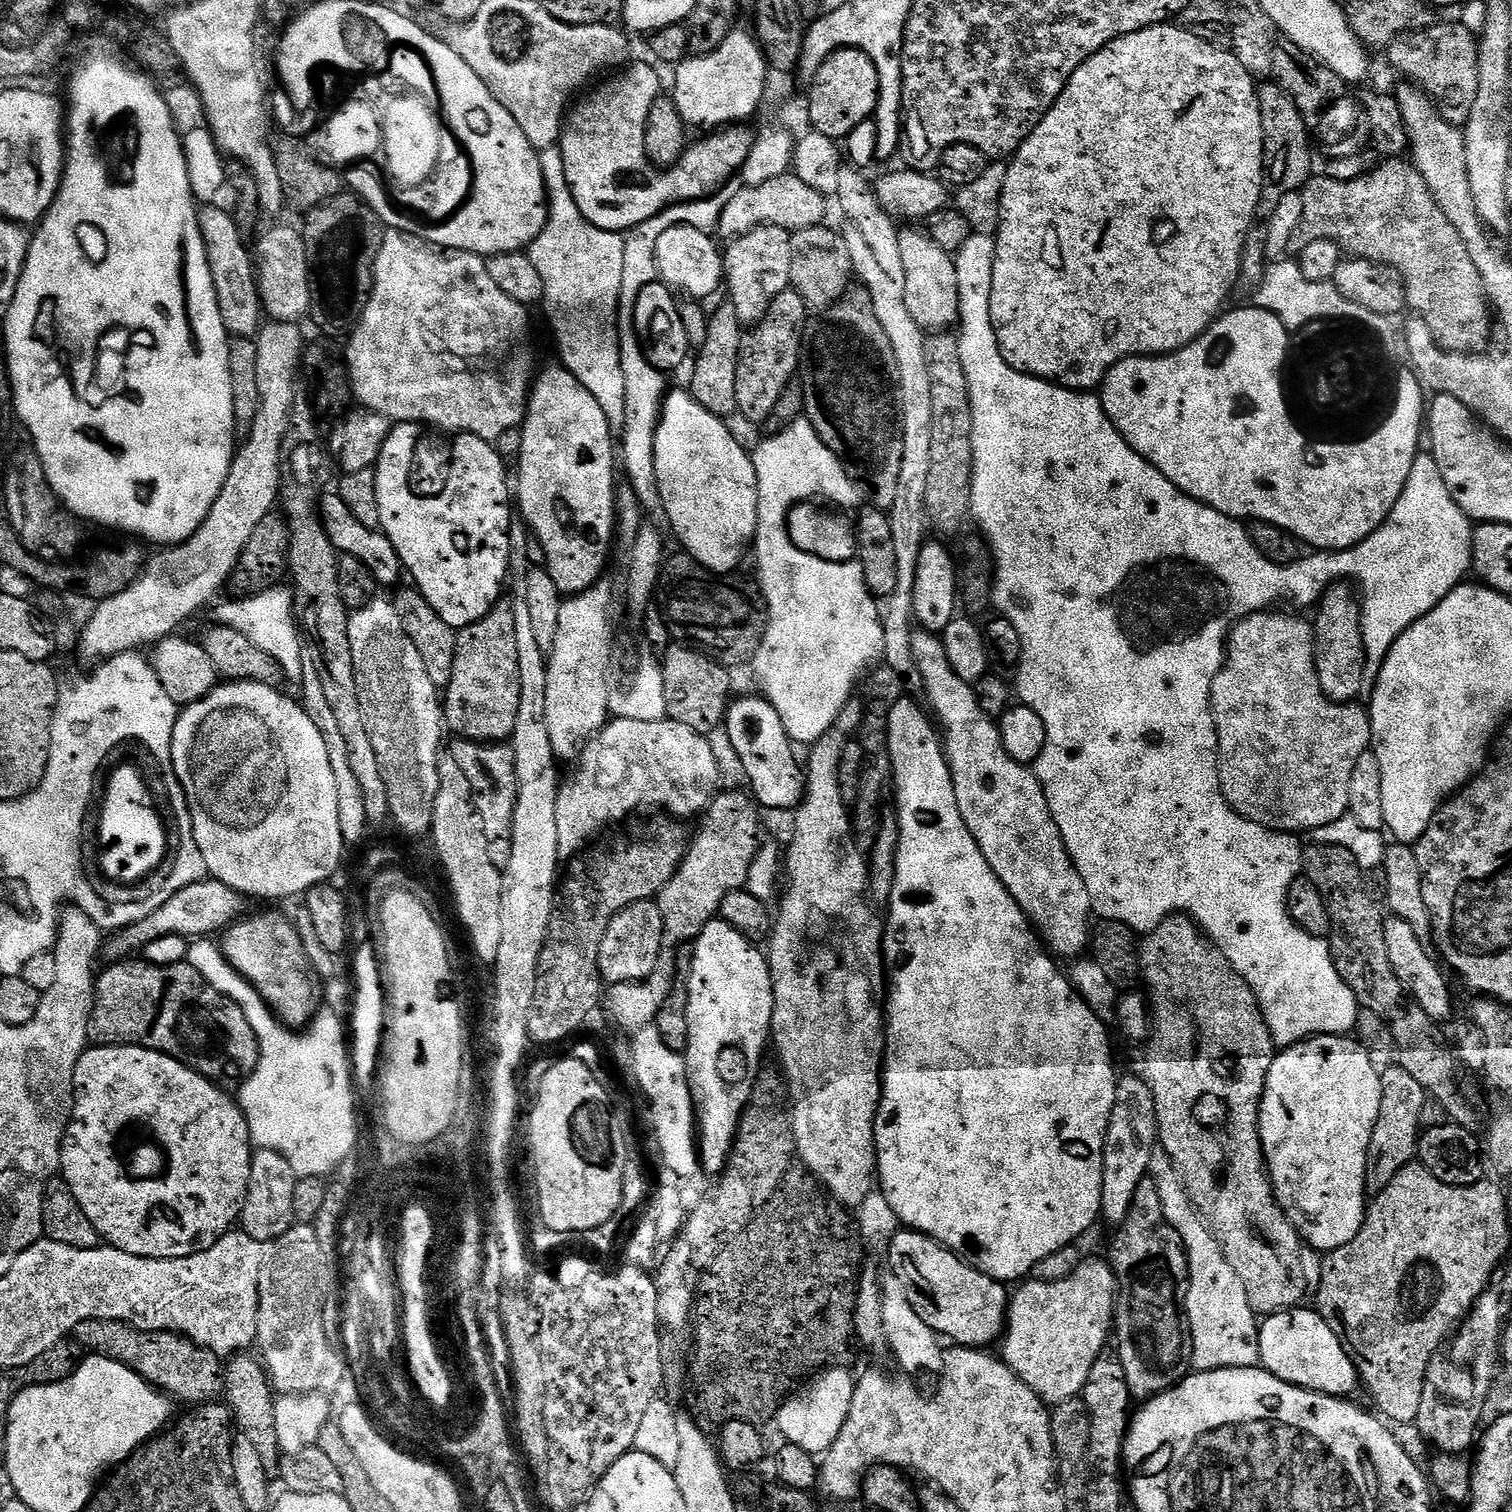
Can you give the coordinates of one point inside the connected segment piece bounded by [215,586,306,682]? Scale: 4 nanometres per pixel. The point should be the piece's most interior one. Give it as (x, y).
(270, 614)

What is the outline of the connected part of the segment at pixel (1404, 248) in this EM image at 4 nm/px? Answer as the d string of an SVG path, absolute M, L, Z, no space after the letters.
M1388 158L1380 162L1380 165L1373 172L1365 171L1352 181L1336 181L1325 174L1316 174L1304 185L1300 192L1300 197L1302 198L1302 222L1298 222L1298 230L1294 230L1294 238L1290 238L1289 253L1298 254L1302 250L1306 250L1306 246L1310 246L1310 242L1329 240L1337 244L1341 253L1347 254L1349 257L1358 260L1374 260L1378 264L1394 268L1399 272L1400 278L1404 282L1404 298L1407 307L1416 311L1413 313L1424 321L1424 325L1428 328L1428 335L1434 337L1440 347L1448 352L1467 352L1469 354L1483 353L1489 347L1487 344L1488 339L1492 336L1492 328L1494 332L1494 316L1490 311L1488 299L1484 294L1482 278L1478 274L1478 270L1474 270L1474 261L1470 259L1470 253L1466 250L1466 242L1462 242L1458 230L1454 230L1454 226L1446 218L1446 214L1442 214L1442 210L1437 206L1436 200L1430 194L1426 182L1422 178L1422 174L1418 174L1418 170L1413 168L1411 163L1405 162L1400 158Z

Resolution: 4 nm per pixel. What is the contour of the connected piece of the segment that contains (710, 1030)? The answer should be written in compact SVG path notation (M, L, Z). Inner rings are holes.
M721 918L710 921L694 943L696 949L688 983L688 1091L692 1093L692 1102L698 1113L698 1155L703 1171L719 1174L728 1163L732 1145L736 1142L736 1127L752 1096L756 1073L762 1067L760 1055L764 1052L764 1043L767 1045L770 1040L774 990L765 953L727 921Z

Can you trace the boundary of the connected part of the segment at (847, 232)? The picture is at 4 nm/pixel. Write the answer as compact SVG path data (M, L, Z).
M852 166L845 167L842 178L838 178L838 190L835 199L840 200L840 212L844 215L842 235L850 250L850 262L853 273L859 283L870 294L870 302L874 306L874 314L878 322L882 322L882 330L886 330L886 338L890 338L890 350L894 350L894 362L898 362L898 378L900 379L900 425L902 426L902 474L898 474L898 495L894 498L894 506L890 509L888 521L894 538L894 554L898 557L898 582L894 585L894 594L883 597L879 601L880 621L884 627L883 663L888 663L902 679L908 683L908 688L917 694L923 693L924 683L922 674L918 674L918 666L914 662L914 646L912 633L914 631L914 578L918 558L922 554L922 546L929 539L930 521L926 498L926 477L930 474L930 434L934 422L934 409L930 399L930 374L926 366L926 333L914 322L910 310L906 310L906 270L902 266L902 253L898 251L901 229L896 228L897 221L889 216L876 202L873 185L863 171Z

